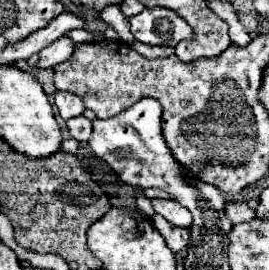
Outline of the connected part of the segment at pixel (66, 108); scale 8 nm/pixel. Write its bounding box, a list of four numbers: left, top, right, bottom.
[55,91,85,121]

